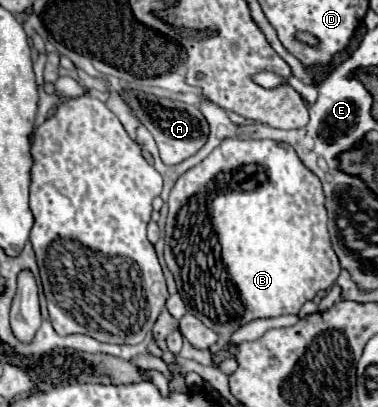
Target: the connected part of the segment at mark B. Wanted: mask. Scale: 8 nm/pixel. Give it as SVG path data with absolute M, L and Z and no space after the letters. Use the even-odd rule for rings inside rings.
M224 139L200 165L192 167L190 171L178 177L178 181L170 191L168 205L170 205L170 211L166 219L166 247L164 247L164 259L168 263L168 269L176 279L176 287L182 295L186 311L224 339L228 339L234 331L238 331L240 327L248 325L254 319L298 313L306 301L314 299L318 291L332 287L340 275L340 263L332 249L330 235L326 229L326 209L324 209L324 193L322 193L320 179L300 161L300 157L296 157L296 151L288 143L278 143L270 139L264 139L264 141Z

